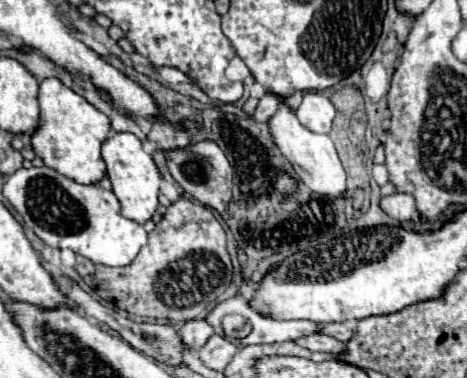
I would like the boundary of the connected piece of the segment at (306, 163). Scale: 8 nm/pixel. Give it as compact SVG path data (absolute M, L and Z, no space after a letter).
M280 99L276 113L268 119L268 129L272 133L274 143L278 145L278 149L282 151L282 155L292 163L294 171L300 175L300 179L318 195L330 195L330 197L338 197L344 193L346 189L346 173L344 167L336 155L334 143L328 135L320 135L320 133L312 133L310 129L306 129L296 113L288 107L286 99Z

